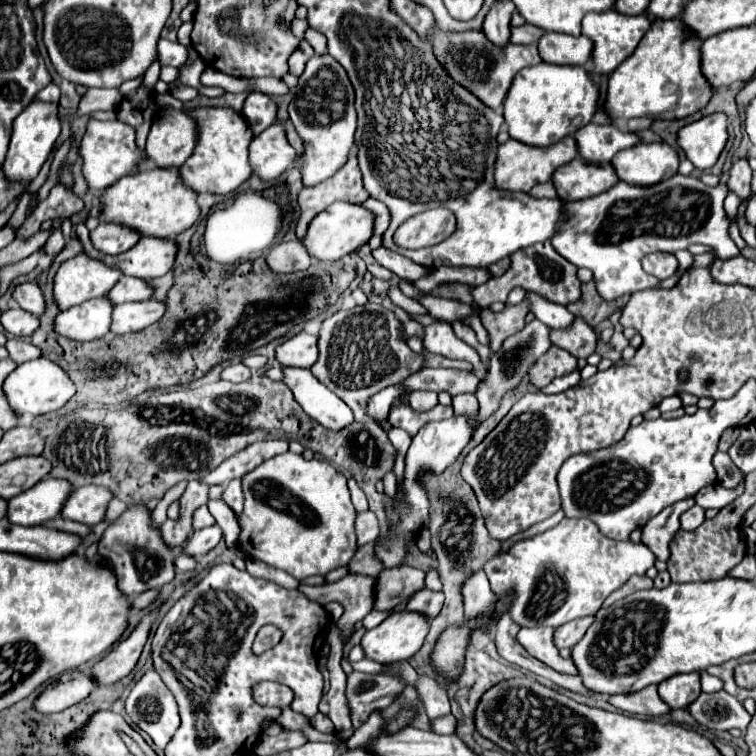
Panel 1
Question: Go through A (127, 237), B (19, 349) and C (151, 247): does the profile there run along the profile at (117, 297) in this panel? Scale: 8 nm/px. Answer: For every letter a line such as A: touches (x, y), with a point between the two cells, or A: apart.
A: apart
B: apart
C: touches (136, 277)

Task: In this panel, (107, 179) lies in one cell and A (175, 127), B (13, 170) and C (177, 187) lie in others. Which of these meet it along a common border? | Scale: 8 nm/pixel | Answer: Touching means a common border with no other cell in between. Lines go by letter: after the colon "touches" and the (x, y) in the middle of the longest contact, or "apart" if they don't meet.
A: touches (145, 155)
B: apart
C: touches (121, 178)

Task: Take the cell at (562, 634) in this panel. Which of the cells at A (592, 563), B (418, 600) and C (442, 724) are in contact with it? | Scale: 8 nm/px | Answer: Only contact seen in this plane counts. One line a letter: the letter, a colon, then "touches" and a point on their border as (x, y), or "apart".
A: touches (574, 618)
B: apart
C: apart

